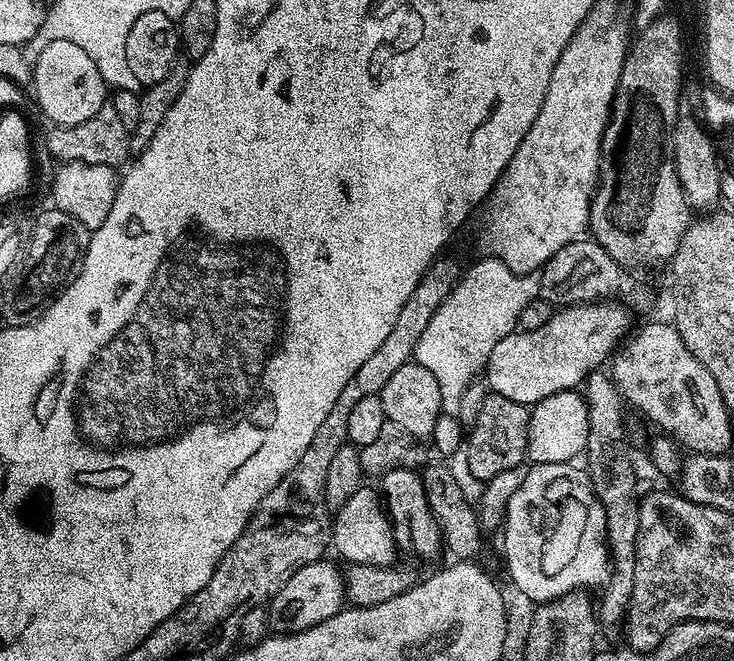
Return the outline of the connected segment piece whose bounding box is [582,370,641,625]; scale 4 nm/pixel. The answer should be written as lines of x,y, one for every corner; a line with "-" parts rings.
607,371
589,372
582,385
582,395
589,412
589,440
586,449
587,471
596,487
596,497
602,502
608,526
608,554
612,572
608,583
603,585
598,600
598,620
601,625
616,624
625,619
634,594
634,562
636,561
636,543
638,542
638,510
641,497
636,496
636,472
632,469
632,460
624,449
624,408
626,401
616,389
611,375

